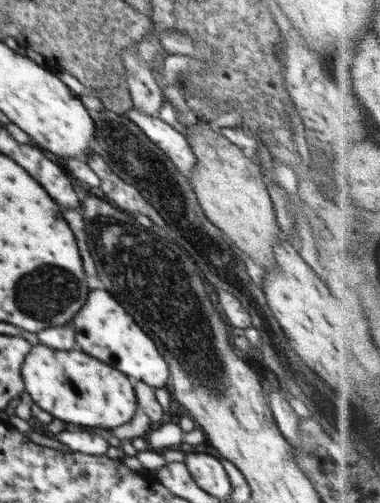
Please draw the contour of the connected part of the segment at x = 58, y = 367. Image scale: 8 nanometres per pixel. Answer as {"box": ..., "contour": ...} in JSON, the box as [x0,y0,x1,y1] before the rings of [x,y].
{"box":[22,346,139,428],"contour":[[[36,346],[28,352],[22,364],[22,378],[26,392],[32,400],[54,418],[80,426],[100,426],[118,428],[132,420],[139,404],[135,390],[126,374],[82,354],[78,350],[52,350],[46,346]]]}

